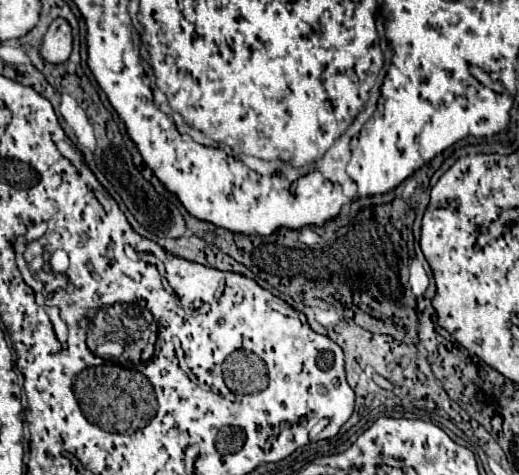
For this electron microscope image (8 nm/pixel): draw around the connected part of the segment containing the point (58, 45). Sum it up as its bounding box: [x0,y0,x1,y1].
[39,17,73,63]

